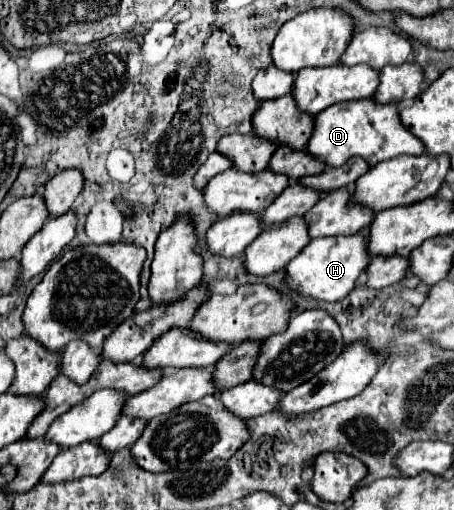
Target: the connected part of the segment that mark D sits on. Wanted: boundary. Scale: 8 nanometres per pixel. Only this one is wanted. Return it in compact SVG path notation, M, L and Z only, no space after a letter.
M371 99L331 105L323 113L315 115L313 133L305 145L305 151L327 167L341 167L353 155L363 157L369 165L377 165L403 153L423 155L423 149L423 143L401 125L397 105L377 105Z

